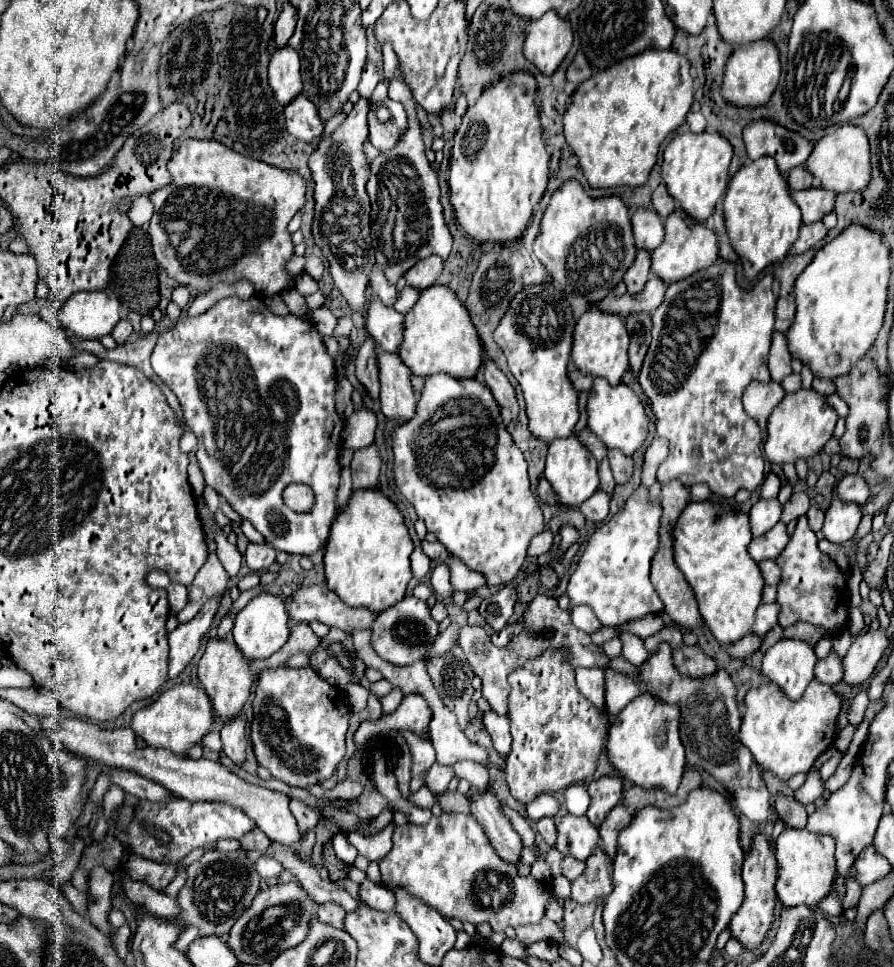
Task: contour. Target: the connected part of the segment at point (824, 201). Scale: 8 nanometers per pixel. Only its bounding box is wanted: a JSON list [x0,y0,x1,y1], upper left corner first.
[791,186,835,224]

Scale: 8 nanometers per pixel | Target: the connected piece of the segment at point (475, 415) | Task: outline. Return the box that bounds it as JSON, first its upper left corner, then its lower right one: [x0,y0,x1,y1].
[391,374,545,588]

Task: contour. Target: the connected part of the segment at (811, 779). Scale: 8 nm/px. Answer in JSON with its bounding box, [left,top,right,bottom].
[795,770,825,806]

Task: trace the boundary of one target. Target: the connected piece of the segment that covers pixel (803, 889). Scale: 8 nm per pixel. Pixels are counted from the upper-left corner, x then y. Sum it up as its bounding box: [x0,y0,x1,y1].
[775,828,837,908]

